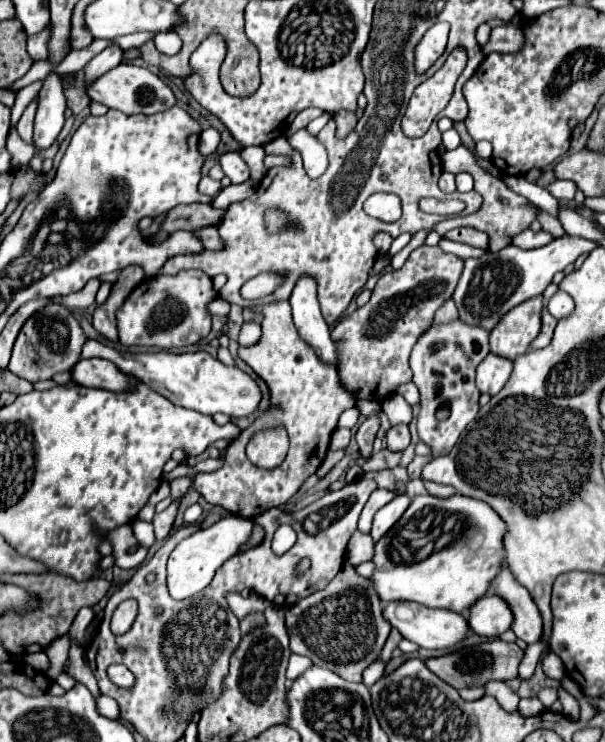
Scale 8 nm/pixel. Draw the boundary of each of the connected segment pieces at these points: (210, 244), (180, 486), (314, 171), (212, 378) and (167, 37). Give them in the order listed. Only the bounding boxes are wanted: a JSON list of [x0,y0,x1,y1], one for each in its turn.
[[193,224,221,250],[171,476,191,500],[287,130,328,178],[81,340,261,418],[155,32,181,54]]

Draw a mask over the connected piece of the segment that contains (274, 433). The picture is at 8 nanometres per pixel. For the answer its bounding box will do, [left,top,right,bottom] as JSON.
[249,426,289,468]

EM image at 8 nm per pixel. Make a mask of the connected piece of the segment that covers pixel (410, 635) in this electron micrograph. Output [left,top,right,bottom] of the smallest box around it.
[385,602,469,650]

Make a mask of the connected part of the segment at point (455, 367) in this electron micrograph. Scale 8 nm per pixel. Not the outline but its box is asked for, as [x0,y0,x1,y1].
[409,320,489,458]

